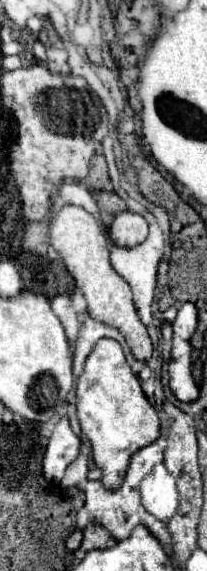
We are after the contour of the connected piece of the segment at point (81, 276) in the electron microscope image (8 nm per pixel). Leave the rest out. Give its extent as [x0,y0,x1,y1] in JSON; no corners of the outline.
[48,206,152,362]

